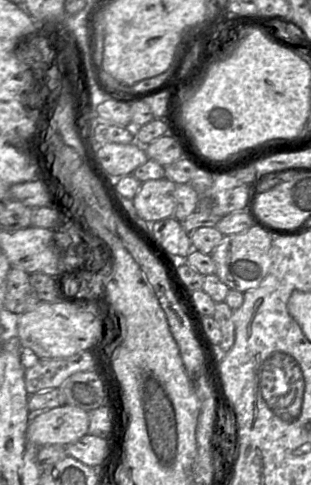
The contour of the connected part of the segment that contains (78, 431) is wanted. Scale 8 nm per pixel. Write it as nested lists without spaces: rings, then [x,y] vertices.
[[[65,404],[33,414],[27,426],[26,438],[38,447],[52,444],[66,446],[88,434],[88,429],[88,412]]]

